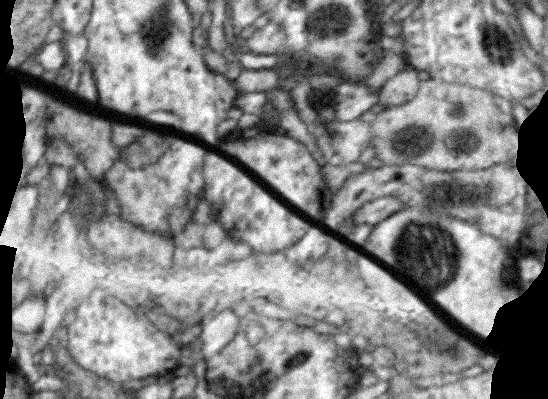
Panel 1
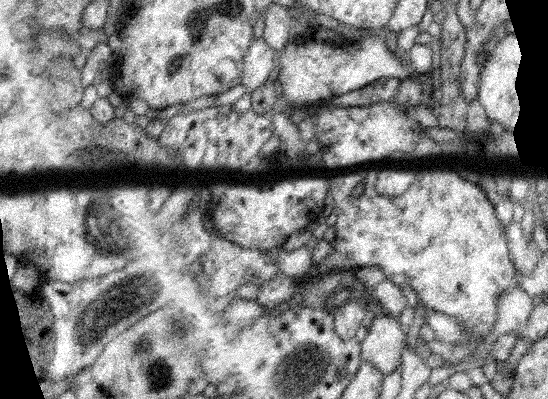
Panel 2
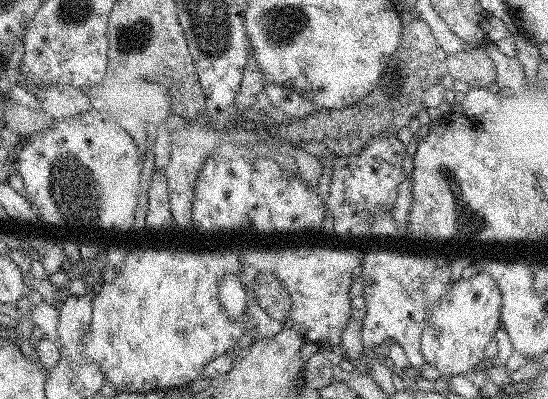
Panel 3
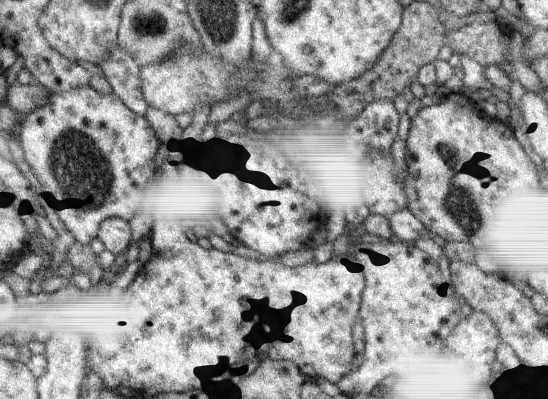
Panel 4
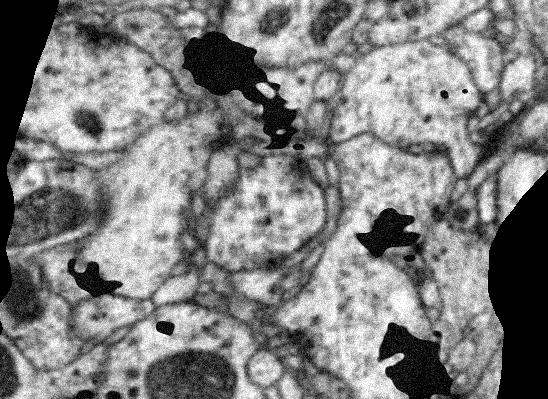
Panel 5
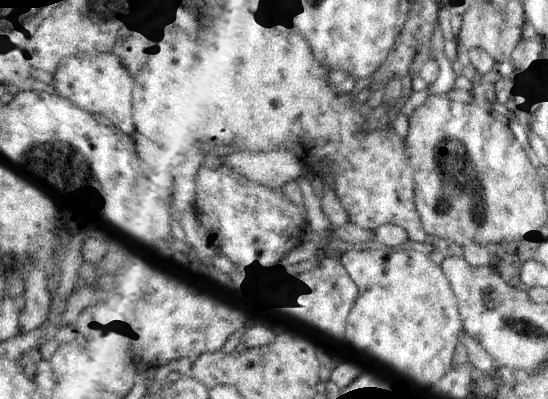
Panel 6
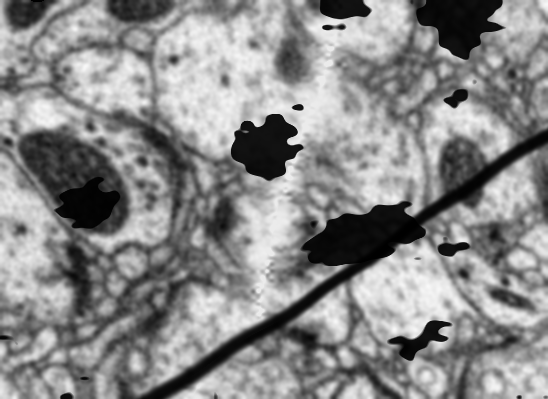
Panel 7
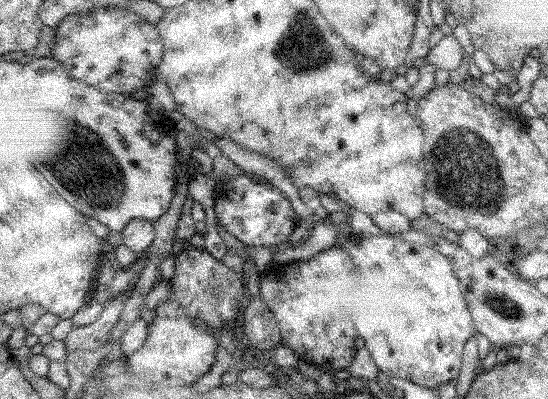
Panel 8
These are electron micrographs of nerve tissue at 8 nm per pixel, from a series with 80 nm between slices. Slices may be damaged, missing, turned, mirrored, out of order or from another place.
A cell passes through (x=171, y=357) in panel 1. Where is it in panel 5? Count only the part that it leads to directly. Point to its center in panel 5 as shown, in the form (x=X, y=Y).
(x=484, y=54)

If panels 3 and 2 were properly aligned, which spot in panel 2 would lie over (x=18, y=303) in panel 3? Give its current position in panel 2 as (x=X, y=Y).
(x=468, y=390)

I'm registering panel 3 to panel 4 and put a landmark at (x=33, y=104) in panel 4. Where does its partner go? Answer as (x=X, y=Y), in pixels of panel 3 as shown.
(x=28, y=125)

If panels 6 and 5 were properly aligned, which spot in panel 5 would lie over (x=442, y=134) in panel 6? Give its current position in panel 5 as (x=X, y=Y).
(x=251, y=24)

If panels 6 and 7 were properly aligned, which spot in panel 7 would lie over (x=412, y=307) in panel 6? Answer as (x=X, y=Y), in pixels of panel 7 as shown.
(x=411, y=276)

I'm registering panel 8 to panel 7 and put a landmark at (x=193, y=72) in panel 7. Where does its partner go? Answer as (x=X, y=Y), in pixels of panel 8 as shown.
(x=200, y=43)

